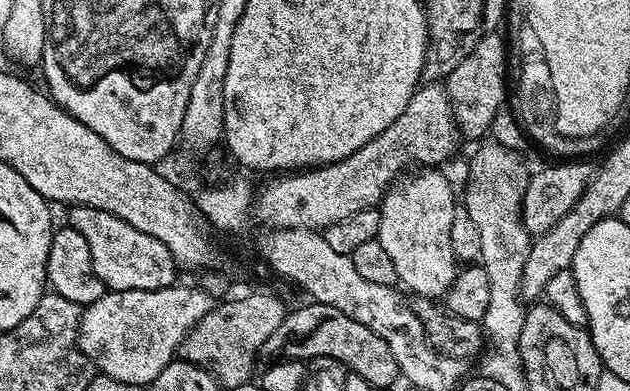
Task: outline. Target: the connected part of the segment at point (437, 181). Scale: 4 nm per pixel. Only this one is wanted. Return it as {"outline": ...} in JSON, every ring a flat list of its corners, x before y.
{"outline":[[434,167,411,172,391,185,377,210,380,225,376,240,396,266,399,282,403,286,406,284,411,294,431,299,445,298,456,276,456,258,452,251,456,206,449,179]]}

